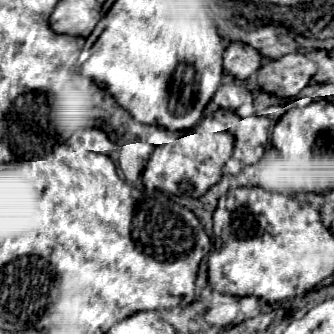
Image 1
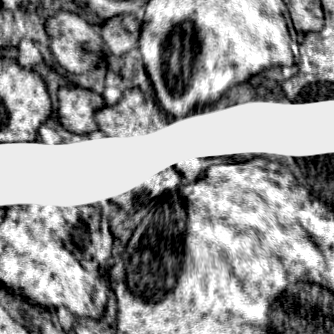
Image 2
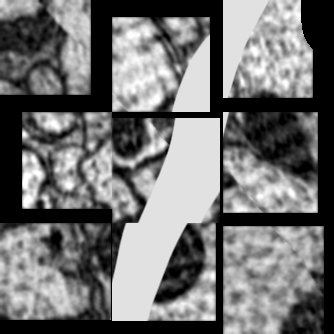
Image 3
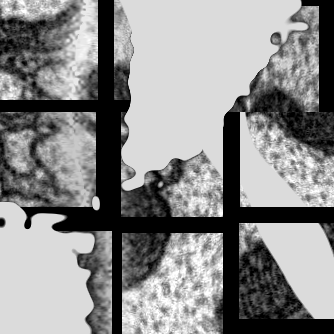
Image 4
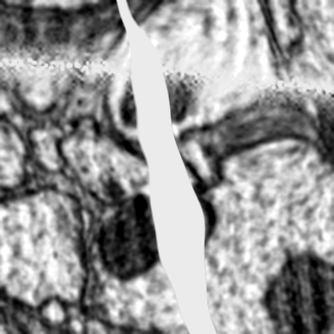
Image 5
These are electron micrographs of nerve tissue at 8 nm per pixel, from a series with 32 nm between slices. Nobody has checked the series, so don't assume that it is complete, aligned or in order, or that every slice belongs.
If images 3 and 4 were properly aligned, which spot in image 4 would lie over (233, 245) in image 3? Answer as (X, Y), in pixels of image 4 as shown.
(198, 197)

